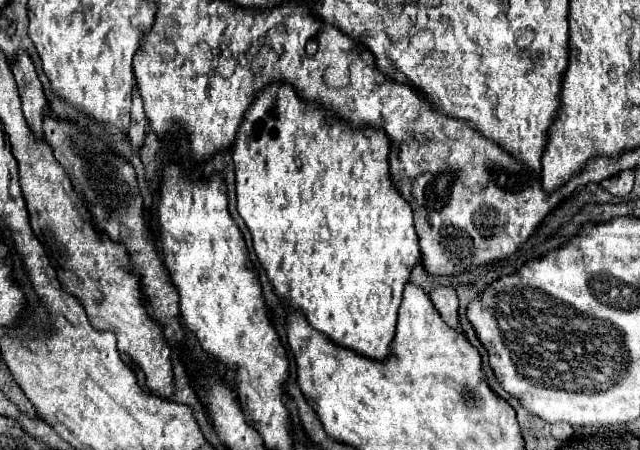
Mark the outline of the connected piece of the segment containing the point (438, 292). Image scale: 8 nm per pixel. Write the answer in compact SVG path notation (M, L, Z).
M443 285L443 287L435 287L429 291L429 297L433 301L433 305L437 307L437 311L441 313L441 317L455 329L459 329L459 315L457 315L457 295L455 289L451 285Z

